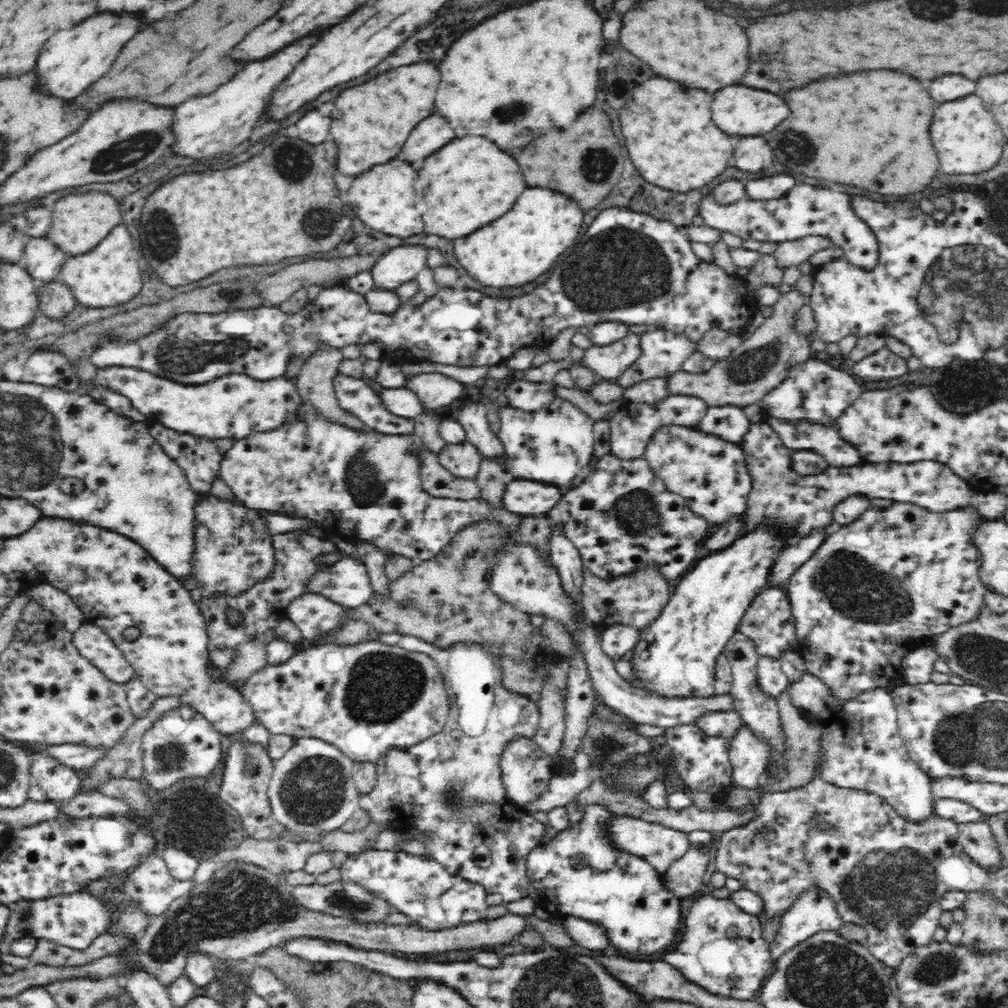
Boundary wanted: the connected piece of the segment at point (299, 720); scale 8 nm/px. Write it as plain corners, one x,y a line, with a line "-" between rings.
372,637
367,641
357,641
356,643
319,643
310,648
306,648
300,652
295,652
287,661
282,664
271,665
268,663
264,668
255,670
250,676
246,677
246,682
239,684
241,694
246,698
247,703
252,707
252,712
255,712
259,723
270,735
284,735
290,738
313,738
323,740
325,743
332,744
342,751
348,758
351,758
354,763
368,761
372,764
377,764
390,751
403,751
420,742
424,742
431,736
436,736
444,730
446,721
450,714
450,696
445,686
445,681
437,668
436,661
427,654
421,652
410,652
405,648
400,648
392,644
384,644
376,637

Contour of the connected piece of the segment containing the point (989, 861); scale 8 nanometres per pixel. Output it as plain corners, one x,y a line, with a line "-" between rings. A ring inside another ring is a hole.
960,822
956,826
958,839
968,855
983,865
1001,864
1000,855
991,839
990,827
986,822

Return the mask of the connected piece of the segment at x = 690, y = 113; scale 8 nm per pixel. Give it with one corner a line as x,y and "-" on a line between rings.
650,78
634,88
632,100
624,108
626,114
620,116
620,128
630,160
646,182
674,192
688,192
710,184
728,168
736,138
722,134
712,124
710,102
712,94
688,90
662,78

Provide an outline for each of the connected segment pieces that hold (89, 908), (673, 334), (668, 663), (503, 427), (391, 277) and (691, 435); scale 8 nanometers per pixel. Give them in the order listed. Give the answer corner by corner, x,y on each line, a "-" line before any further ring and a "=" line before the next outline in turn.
72,891
34,899
28,919
32,925
32,936
44,937
72,948
86,948
92,937
105,932
107,912
85,892
=
658,327
651,328
642,334
642,348
643,356
635,362
634,366
610,382
618,383
627,389
635,384
649,382
652,379
668,378
676,372
684,371
684,362
697,352
697,342
690,339
690,336
686,335
684,331
=
766,530
745,532
731,546
717,551
712,556
702,558
692,572
688,572
678,582
670,595
667,606
659,618
639,631
635,647
625,659
629,663
630,686
657,699
707,697
715,693
714,674
719,656
726,643
736,632
746,608
764,586
770,566
774,564
780,541
=
563,399
540,412
524,412
506,406
496,433
510,457
505,469
509,477
556,487
570,485
573,478
584,475
592,463
594,422
590,415
=
396,246
382,252
369,268
374,288
393,292
414,280
425,267
426,250
420,246
=
699,425
664,427
656,432
652,444
648,444
646,460
652,470
666,482
670,492
692,500
692,511
706,517
713,524
713,529
734,516
742,515
746,508
748,495
752,492
752,473
747,465
747,453
739,443
730,442
723,436
702,430

